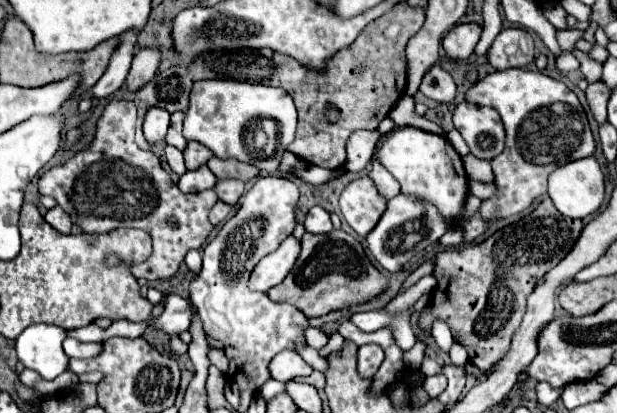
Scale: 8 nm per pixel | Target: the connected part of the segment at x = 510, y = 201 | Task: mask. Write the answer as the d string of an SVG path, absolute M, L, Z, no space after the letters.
M524 69L494 71L472 85L466 99L496 109L506 127L506 147L492 161L496 193L480 205L486 223L528 209L536 197L546 195L546 179L554 169L594 153L594 137L578 97L562 81L544 73Z

